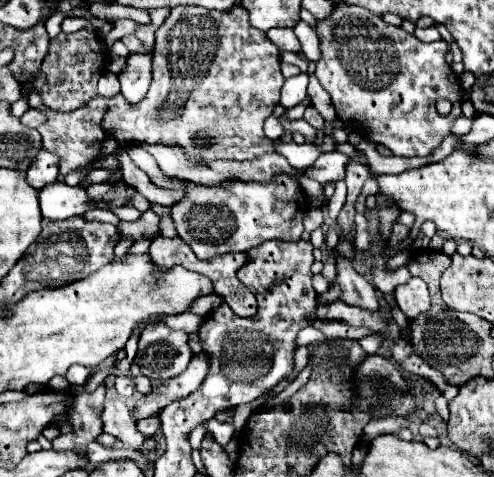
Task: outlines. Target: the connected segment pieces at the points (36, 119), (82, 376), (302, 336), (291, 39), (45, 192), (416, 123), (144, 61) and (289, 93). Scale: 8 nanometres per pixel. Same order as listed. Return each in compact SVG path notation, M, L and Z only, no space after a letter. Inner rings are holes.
M29 108L23 116L21 116L21 124L29 126L29 128L39 128L39 124L45 120L45 116L39 112L39 110L33 110Z
M73 365L67 371L65 377L70 385L84 385L90 371L81 365Z
M307 326L307 328L303 328L303 332L299 332L299 346L309 346L309 344L317 344L317 342L327 342L327 336L321 330Z
M271 28L267 32L267 38L279 48L279 50L291 50L291 52L299 52L299 40L295 38L291 28Z
M49 184L39 192L41 214L47 220L65 220L87 210L87 194L81 186L67 184Z
M345 2L333 4L333 12L327 18L317 20L315 32L321 46L321 60L315 62L315 76L329 92L335 112L347 128L353 128L365 140L383 144L393 152L393 156L403 158L431 156L433 150L439 148L443 138L451 134L453 122L461 116L463 86L451 66L445 62L445 52L449 48L447 42L421 42L413 34L407 34L403 28L387 24L381 16L361 6L349 6ZM439 100L451 102L453 108L447 116L441 116L437 112Z
M131 54L127 56L127 62L123 70L119 72L119 82L121 82L121 94L129 102L139 102L151 82L151 54Z
M305 72L285 80L285 84L281 88L281 106L283 108L293 108L293 106L301 104L305 98L307 98L307 74Z

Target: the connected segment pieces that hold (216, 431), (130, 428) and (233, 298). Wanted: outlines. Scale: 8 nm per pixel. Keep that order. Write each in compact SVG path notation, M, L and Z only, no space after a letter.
M212 418L205 423L205 427L208 432L213 434L213 437L219 442L223 447L226 446L235 433L235 428L233 424L221 423L215 418Z
M123 402L123 404L103 404L103 410L99 412L99 418L103 422L103 432L113 434L115 438L119 438L127 448L155 448L153 438L143 438L141 432L135 428L135 418L131 408Z
M237 252L235 256L215 256L209 262L201 260L193 268L195 272L205 274L213 282L213 294L225 298L227 306L237 316L249 318L257 312L257 300L247 288L243 288L243 284L235 276L243 260L247 260L247 256Z

